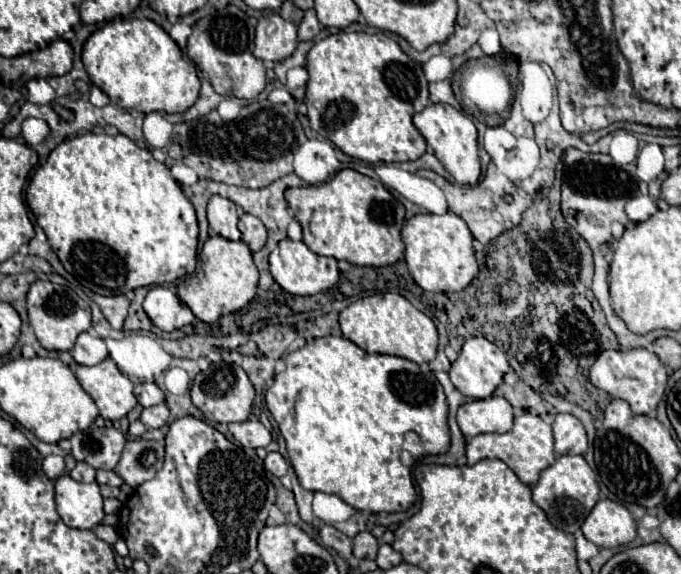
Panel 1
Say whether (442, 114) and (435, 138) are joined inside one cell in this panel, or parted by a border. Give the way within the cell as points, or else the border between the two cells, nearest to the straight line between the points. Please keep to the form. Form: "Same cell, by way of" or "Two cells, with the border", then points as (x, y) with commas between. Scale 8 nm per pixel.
Same cell, by way of (428, 120)

